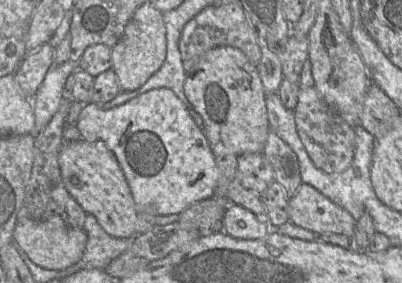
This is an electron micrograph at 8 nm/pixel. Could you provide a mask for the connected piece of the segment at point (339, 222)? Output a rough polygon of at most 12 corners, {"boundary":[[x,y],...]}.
{"boundary":[[302,183],[289,222],[317,235],[354,236],[356,219]]}

